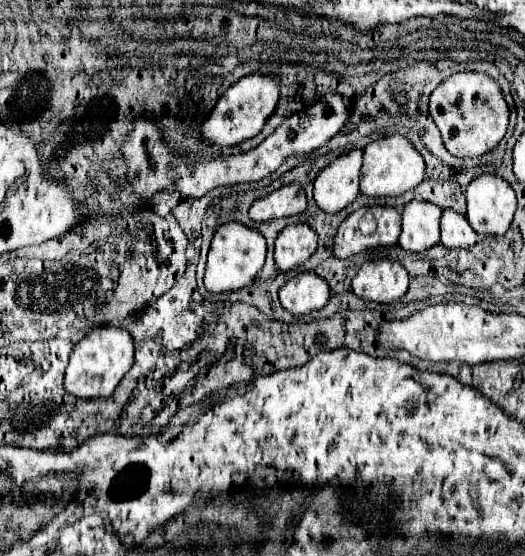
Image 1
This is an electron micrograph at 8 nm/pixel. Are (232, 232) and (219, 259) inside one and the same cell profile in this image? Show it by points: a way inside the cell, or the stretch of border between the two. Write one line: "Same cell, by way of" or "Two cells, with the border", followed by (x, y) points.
Same cell, by way of (223, 250)

